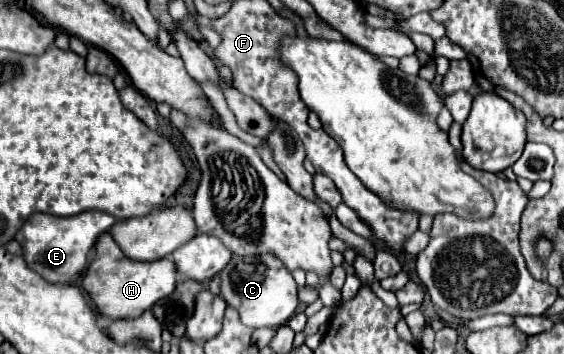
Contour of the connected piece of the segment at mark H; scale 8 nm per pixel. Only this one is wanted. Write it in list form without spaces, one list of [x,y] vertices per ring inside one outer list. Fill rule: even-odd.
[[[103,233],[95,245],[95,259],[89,263],[89,269],[83,277],[83,287],[97,305],[99,313],[109,319],[121,317],[139,317],[143,311],[151,309],[163,297],[169,297],[177,287],[177,267],[171,257],[163,257],[157,261],[133,261],[129,259],[111,233]]]

